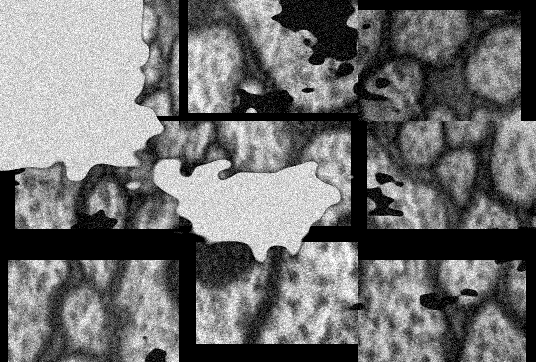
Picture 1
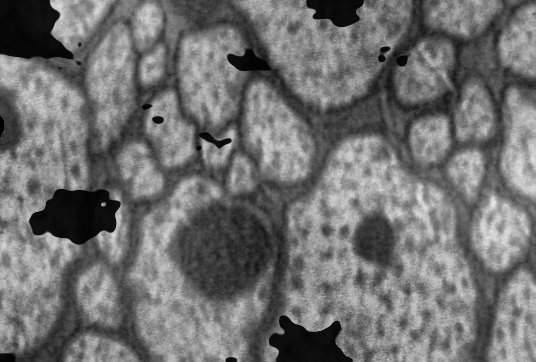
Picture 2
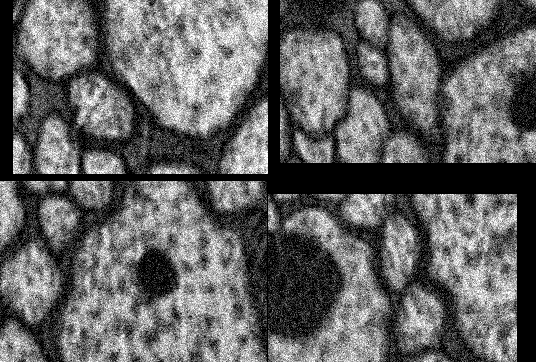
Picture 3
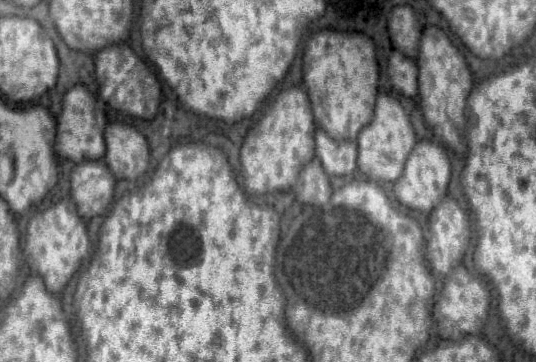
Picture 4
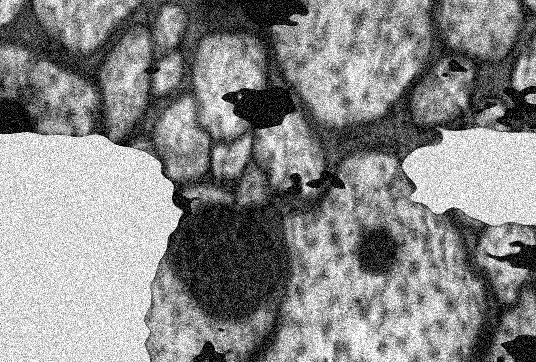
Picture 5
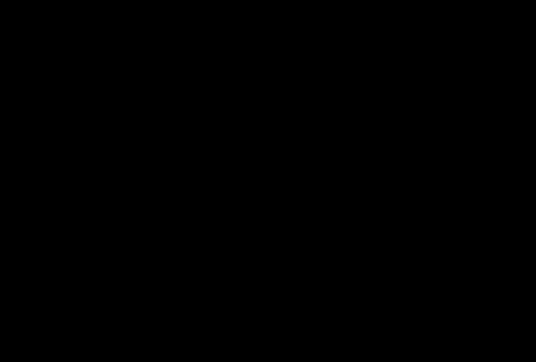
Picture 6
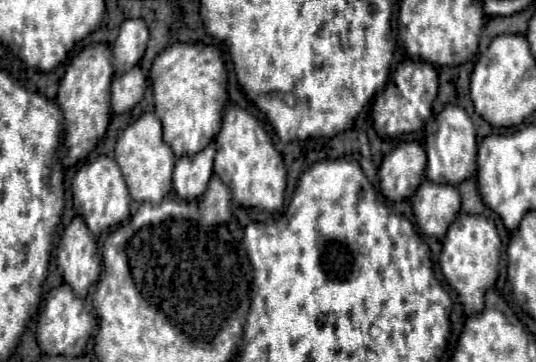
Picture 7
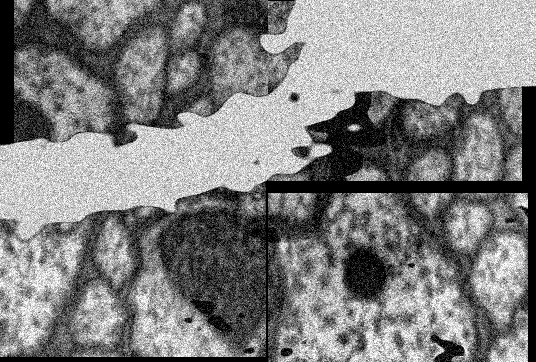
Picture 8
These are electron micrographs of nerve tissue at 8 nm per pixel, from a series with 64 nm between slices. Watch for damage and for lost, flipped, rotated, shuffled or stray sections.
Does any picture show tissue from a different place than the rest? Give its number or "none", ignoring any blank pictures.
none

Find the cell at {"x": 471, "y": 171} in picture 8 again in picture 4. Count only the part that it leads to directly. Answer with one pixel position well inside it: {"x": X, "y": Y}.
{"x": 80, "y": 126}

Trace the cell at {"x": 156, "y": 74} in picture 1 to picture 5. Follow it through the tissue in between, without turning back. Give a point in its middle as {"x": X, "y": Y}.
{"x": 168, "y": 72}

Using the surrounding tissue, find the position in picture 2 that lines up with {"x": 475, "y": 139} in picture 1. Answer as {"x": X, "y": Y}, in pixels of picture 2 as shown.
{"x": 485, "y": 136}

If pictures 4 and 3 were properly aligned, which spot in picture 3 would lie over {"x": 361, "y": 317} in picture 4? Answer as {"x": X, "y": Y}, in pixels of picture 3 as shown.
{"x": 321, "y": 341}

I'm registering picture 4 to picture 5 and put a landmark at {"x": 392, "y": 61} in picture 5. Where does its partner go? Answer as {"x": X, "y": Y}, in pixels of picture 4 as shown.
{"x": 179, "y": 53}

